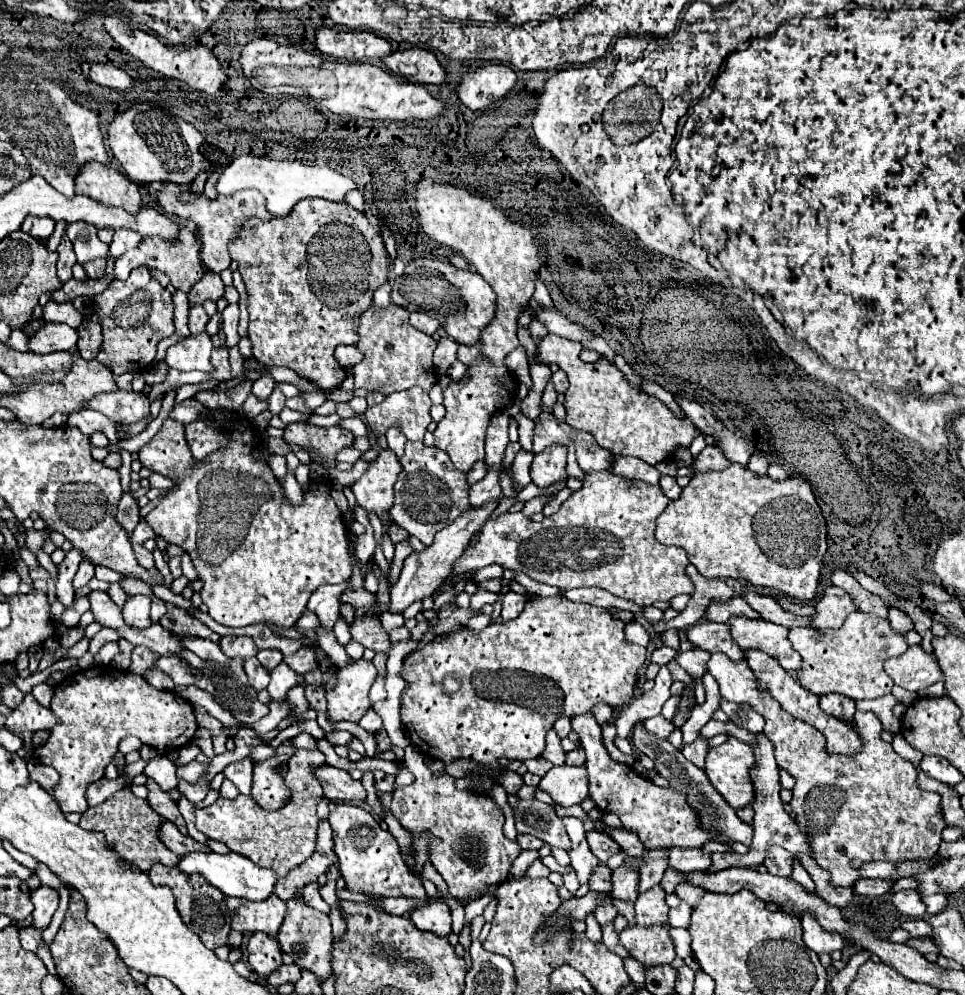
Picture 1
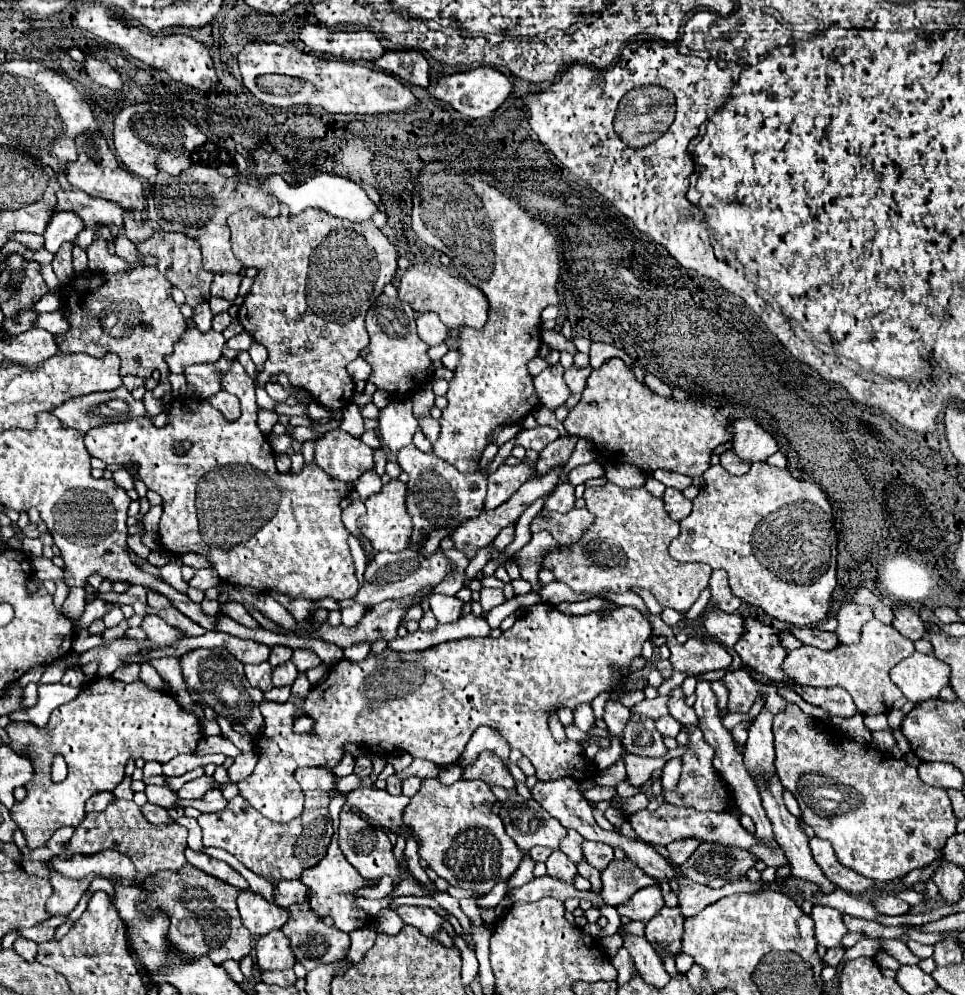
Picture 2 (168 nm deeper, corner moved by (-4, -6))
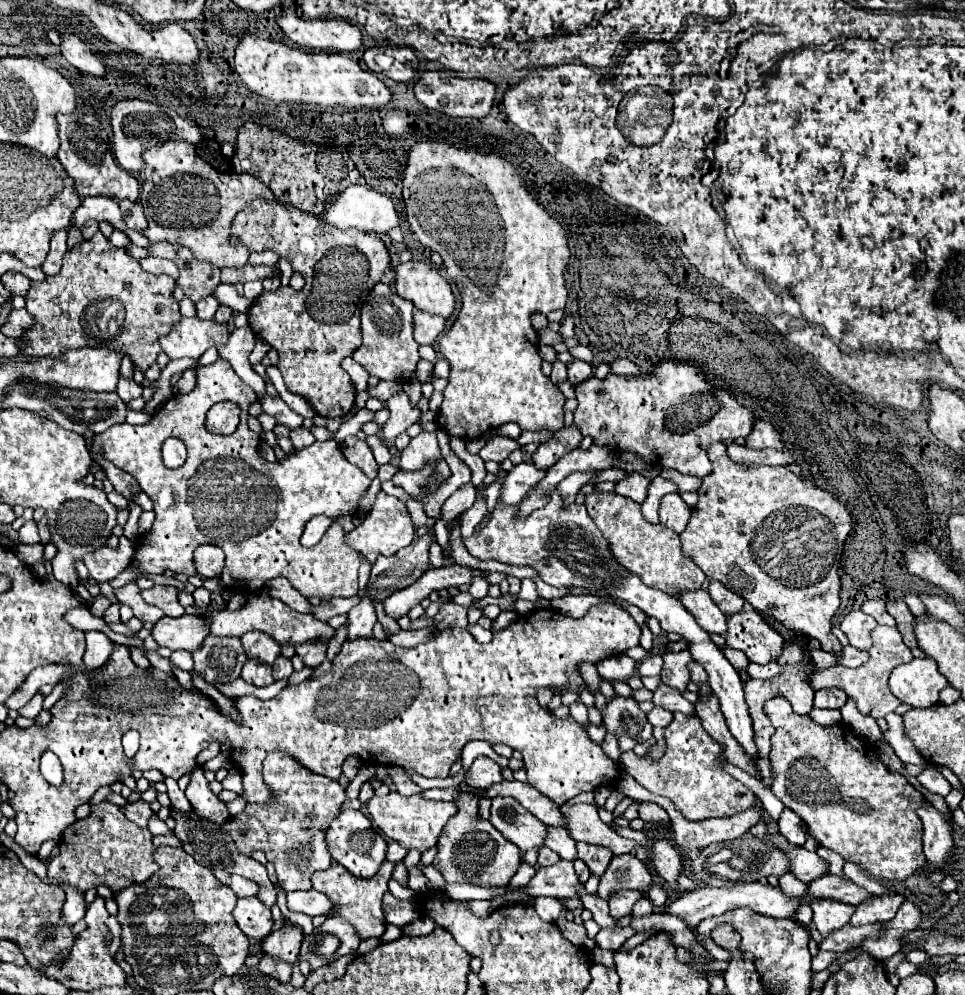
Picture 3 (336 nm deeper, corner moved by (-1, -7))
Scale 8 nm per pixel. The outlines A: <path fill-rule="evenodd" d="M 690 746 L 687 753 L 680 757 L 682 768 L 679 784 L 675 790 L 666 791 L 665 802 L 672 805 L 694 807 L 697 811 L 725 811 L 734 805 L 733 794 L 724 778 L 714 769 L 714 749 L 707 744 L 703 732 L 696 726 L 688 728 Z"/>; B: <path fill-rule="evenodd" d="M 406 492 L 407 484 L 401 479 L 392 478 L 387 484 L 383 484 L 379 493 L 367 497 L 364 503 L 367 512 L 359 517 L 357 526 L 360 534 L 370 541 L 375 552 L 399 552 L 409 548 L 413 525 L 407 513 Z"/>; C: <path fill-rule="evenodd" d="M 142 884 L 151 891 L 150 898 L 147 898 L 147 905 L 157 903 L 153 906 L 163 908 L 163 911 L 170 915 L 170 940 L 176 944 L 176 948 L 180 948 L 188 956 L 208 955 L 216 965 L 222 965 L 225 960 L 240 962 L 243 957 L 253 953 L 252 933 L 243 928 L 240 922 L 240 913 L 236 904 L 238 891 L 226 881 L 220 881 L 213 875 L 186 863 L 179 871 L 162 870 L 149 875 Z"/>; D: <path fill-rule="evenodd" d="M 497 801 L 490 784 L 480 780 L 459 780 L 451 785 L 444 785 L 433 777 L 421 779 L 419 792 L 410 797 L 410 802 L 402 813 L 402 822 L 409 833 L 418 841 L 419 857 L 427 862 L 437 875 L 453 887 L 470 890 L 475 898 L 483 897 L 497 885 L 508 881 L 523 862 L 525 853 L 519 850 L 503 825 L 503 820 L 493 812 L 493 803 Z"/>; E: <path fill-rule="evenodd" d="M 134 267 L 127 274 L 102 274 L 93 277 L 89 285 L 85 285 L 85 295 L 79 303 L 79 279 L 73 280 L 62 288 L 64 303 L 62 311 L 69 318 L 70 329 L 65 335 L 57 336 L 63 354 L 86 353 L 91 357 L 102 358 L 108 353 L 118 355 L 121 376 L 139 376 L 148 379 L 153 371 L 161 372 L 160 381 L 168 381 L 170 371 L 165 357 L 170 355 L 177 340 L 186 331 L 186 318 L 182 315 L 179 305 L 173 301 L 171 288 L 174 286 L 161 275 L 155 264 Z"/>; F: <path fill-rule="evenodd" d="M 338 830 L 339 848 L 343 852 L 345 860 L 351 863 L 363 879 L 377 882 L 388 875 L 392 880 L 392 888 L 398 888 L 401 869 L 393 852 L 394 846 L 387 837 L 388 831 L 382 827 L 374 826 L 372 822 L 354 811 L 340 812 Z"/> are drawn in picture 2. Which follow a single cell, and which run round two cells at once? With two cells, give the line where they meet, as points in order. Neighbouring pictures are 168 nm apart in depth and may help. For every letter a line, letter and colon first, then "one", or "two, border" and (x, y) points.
A: one
B: one
C: one
D: one
E: one
F: one

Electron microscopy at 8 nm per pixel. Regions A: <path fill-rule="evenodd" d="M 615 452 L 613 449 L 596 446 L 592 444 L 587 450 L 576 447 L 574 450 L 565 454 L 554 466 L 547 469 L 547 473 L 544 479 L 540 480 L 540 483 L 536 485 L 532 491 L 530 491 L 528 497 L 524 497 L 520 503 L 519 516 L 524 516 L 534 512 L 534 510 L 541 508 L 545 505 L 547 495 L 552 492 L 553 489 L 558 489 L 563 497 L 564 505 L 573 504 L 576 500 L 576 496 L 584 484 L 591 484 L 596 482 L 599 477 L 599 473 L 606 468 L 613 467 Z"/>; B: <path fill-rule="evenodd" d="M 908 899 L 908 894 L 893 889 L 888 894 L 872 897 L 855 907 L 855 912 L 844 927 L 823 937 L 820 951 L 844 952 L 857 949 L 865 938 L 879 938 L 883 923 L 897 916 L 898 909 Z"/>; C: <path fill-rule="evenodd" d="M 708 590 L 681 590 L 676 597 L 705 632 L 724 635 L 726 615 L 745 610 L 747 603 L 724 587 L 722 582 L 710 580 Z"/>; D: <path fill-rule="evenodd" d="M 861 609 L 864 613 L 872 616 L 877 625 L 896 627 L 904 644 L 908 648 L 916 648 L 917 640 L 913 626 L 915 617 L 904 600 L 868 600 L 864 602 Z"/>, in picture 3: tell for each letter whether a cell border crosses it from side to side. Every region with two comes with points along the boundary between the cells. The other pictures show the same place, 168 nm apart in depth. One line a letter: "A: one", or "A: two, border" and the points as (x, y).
A: two, border (599, 472), (597, 470), (575, 471), (566, 475), (556, 485), (557, 488)
B: two, border (848, 923), (855, 926), (865, 923), (882, 923)
C: two, border (708, 591), (708, 595), (713, 603), (725, 615)
D: two, border (887, 601), (886, 610), (893, 618), (895, 626)

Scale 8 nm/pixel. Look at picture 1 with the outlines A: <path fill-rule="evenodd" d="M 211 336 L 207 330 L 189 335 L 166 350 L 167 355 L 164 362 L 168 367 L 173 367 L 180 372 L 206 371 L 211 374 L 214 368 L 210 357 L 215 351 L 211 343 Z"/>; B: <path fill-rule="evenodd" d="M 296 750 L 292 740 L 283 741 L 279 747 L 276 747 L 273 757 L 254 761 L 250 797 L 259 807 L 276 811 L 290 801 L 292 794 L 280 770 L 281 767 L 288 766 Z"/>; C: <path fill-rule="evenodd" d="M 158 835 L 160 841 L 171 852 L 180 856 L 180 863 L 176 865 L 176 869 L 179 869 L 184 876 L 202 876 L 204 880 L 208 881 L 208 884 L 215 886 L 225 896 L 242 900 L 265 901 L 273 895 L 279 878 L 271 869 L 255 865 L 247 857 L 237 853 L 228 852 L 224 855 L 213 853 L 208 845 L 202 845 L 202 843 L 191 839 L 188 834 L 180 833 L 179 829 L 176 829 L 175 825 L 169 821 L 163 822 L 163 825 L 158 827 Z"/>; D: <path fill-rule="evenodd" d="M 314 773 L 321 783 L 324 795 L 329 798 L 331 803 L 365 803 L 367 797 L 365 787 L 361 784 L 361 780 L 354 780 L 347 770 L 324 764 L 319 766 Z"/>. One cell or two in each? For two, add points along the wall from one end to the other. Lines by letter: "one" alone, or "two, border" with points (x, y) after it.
A: one
B: one
C: two, border (211, 852), (193, 851), (180, 856)
D: one

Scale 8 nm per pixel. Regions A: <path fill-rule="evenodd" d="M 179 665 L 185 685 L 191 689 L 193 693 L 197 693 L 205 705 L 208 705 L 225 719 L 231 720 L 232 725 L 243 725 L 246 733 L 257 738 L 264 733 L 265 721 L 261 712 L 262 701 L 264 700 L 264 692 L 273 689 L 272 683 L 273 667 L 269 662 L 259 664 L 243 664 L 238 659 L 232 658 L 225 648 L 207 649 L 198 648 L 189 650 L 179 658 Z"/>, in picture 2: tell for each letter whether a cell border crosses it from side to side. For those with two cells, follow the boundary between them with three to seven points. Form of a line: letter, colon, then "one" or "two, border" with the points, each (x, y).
A: two, border (244, 664), (244, 675), (247, 681), (263, 692)

